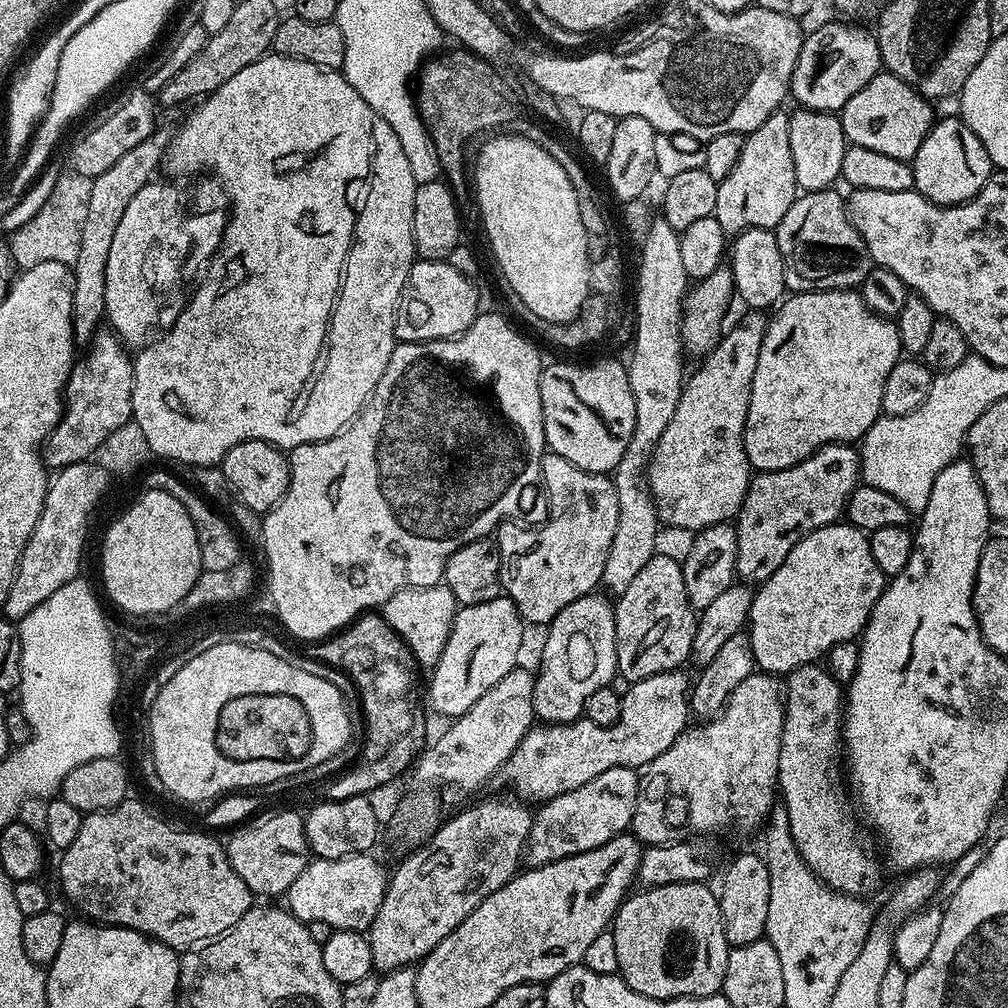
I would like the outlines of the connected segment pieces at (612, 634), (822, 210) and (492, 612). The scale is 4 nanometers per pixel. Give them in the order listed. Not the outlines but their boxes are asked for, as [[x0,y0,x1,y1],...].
[[532,594,618,724],[774,187,874,293],[426,594,526,718]]

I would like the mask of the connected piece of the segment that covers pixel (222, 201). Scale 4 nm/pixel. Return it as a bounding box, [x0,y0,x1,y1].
[104,178,228,349]

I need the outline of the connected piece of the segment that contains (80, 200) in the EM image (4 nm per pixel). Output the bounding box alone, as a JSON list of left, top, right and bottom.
[10,170,92,270]

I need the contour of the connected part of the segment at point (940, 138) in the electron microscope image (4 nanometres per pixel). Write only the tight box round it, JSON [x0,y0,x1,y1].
[910,118,994,206]

